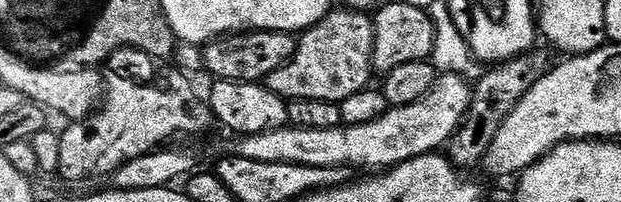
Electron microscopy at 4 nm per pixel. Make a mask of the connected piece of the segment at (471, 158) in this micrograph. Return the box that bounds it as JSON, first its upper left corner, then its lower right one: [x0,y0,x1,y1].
[445,48,553,172]

